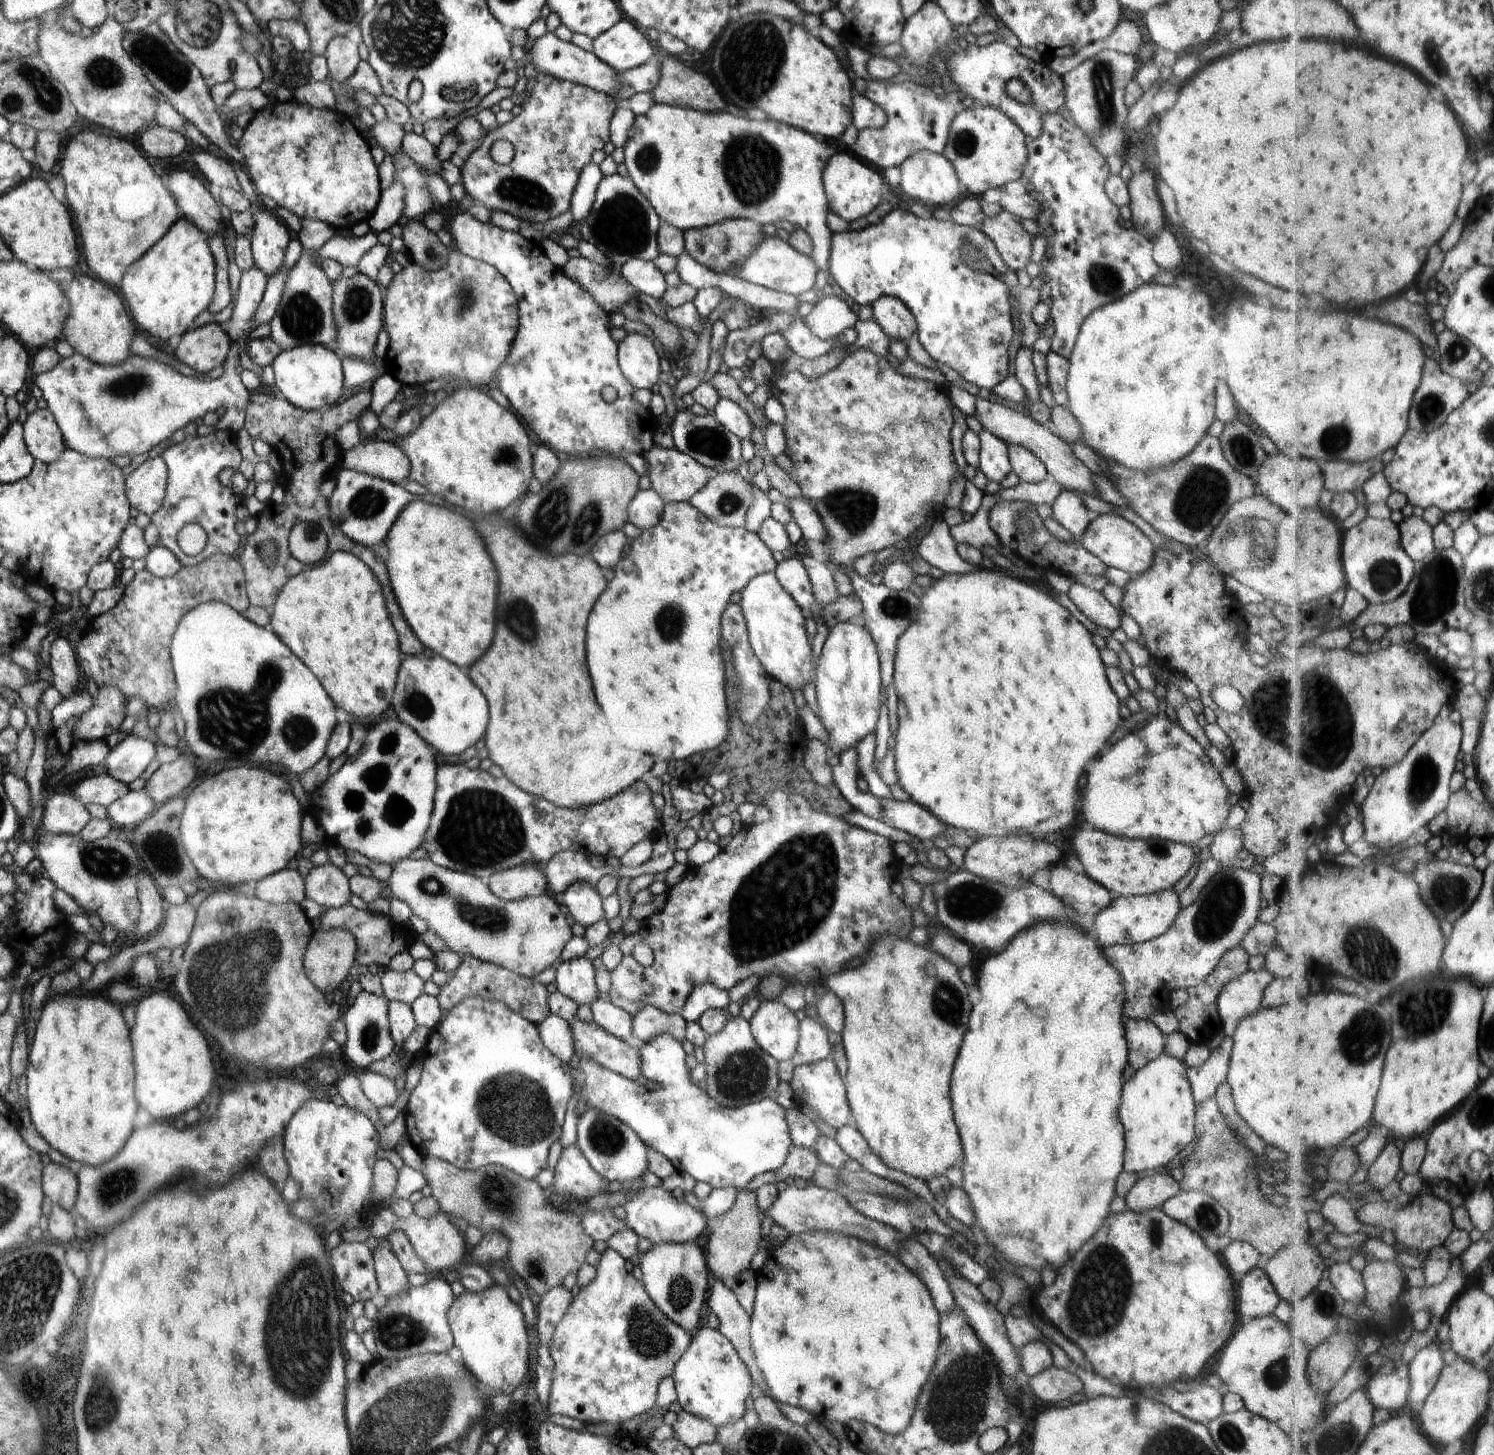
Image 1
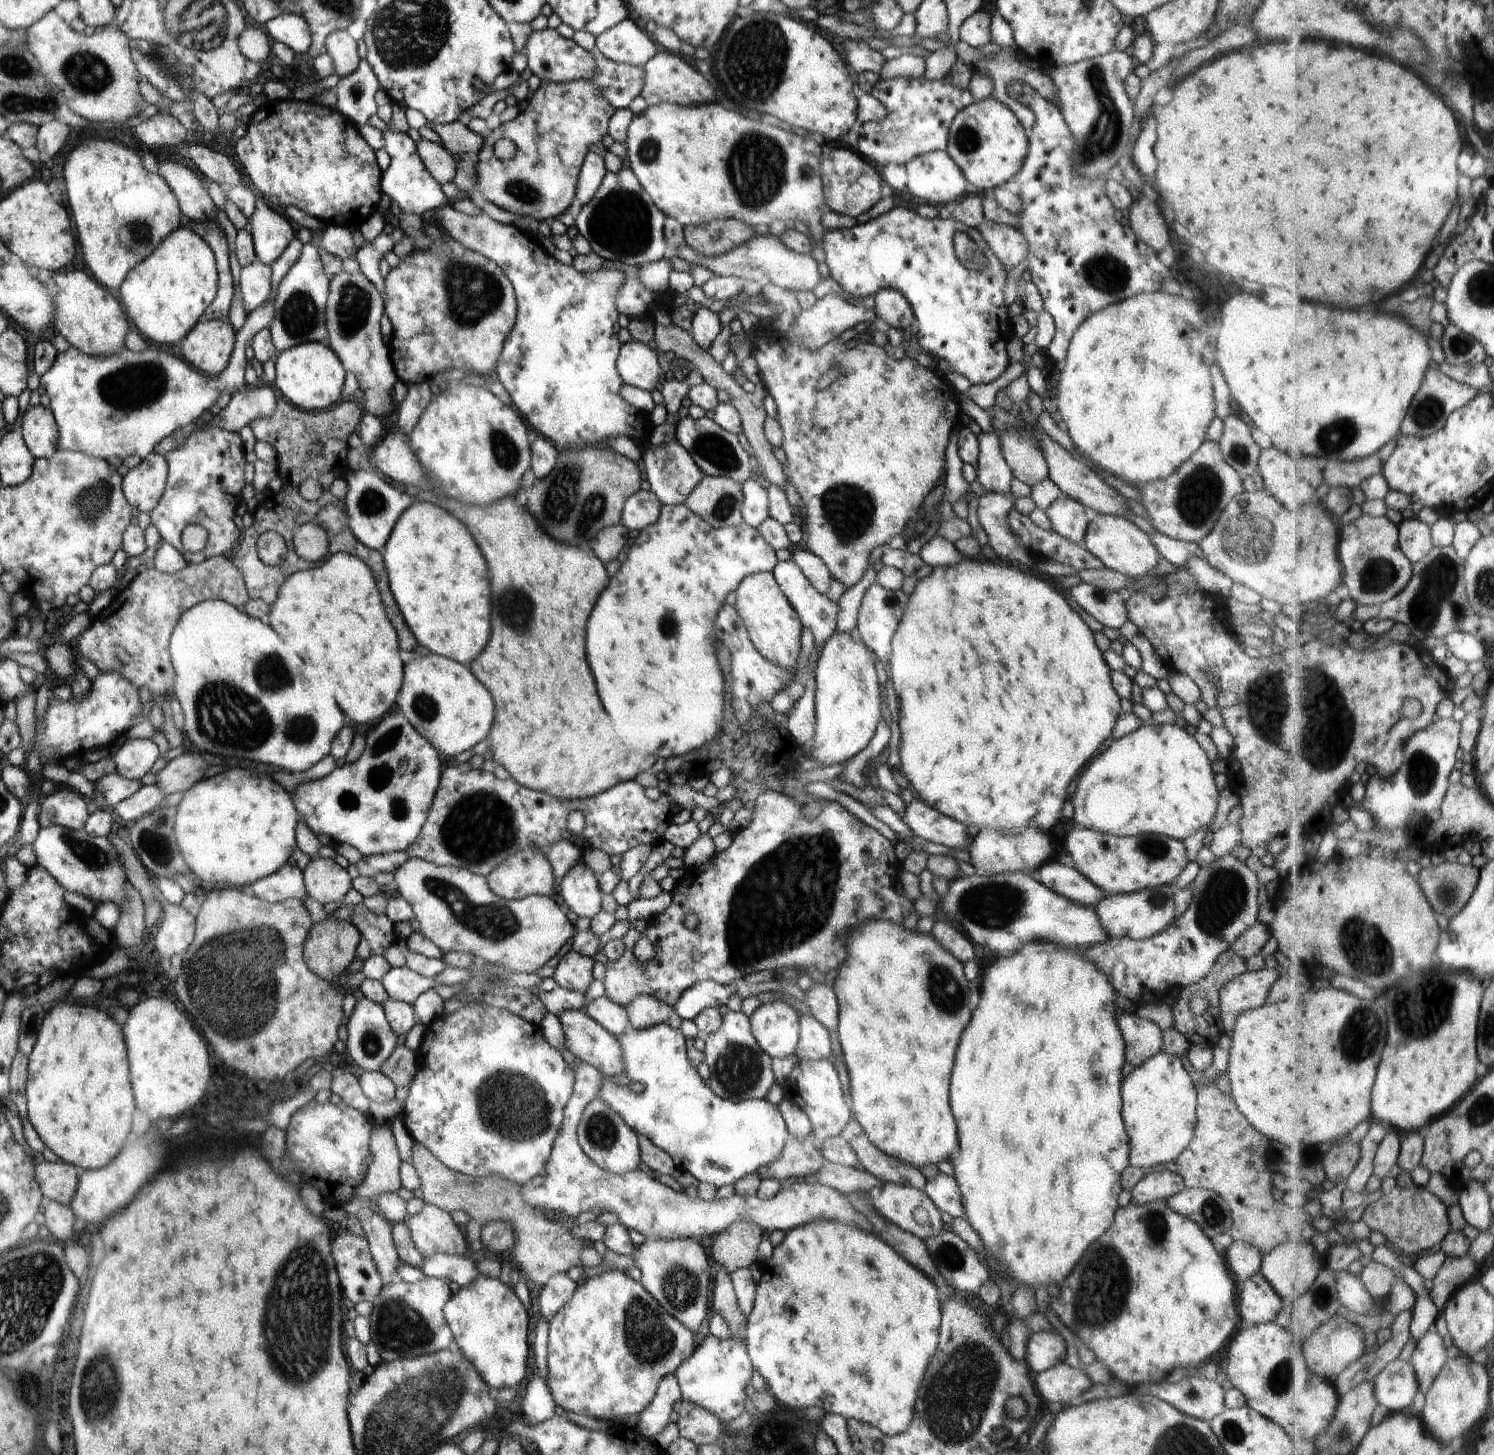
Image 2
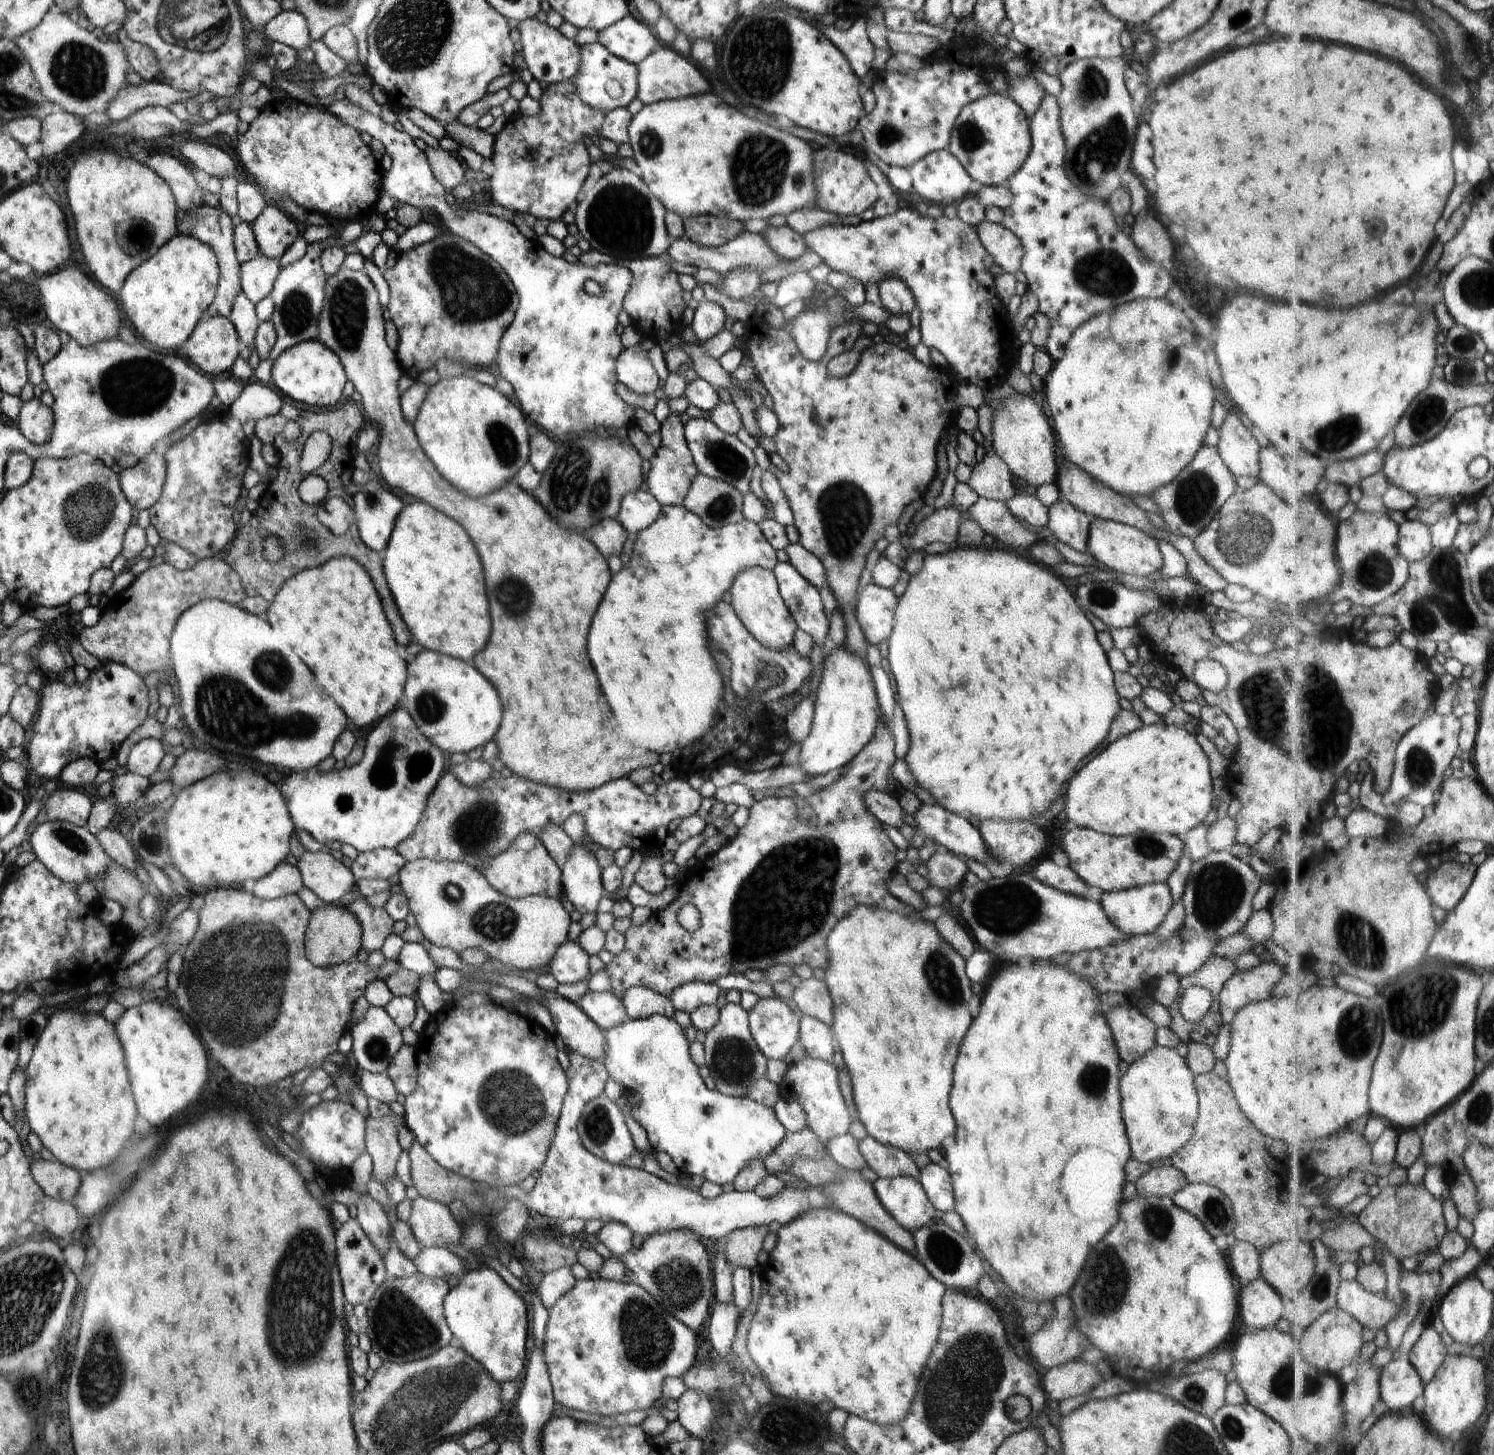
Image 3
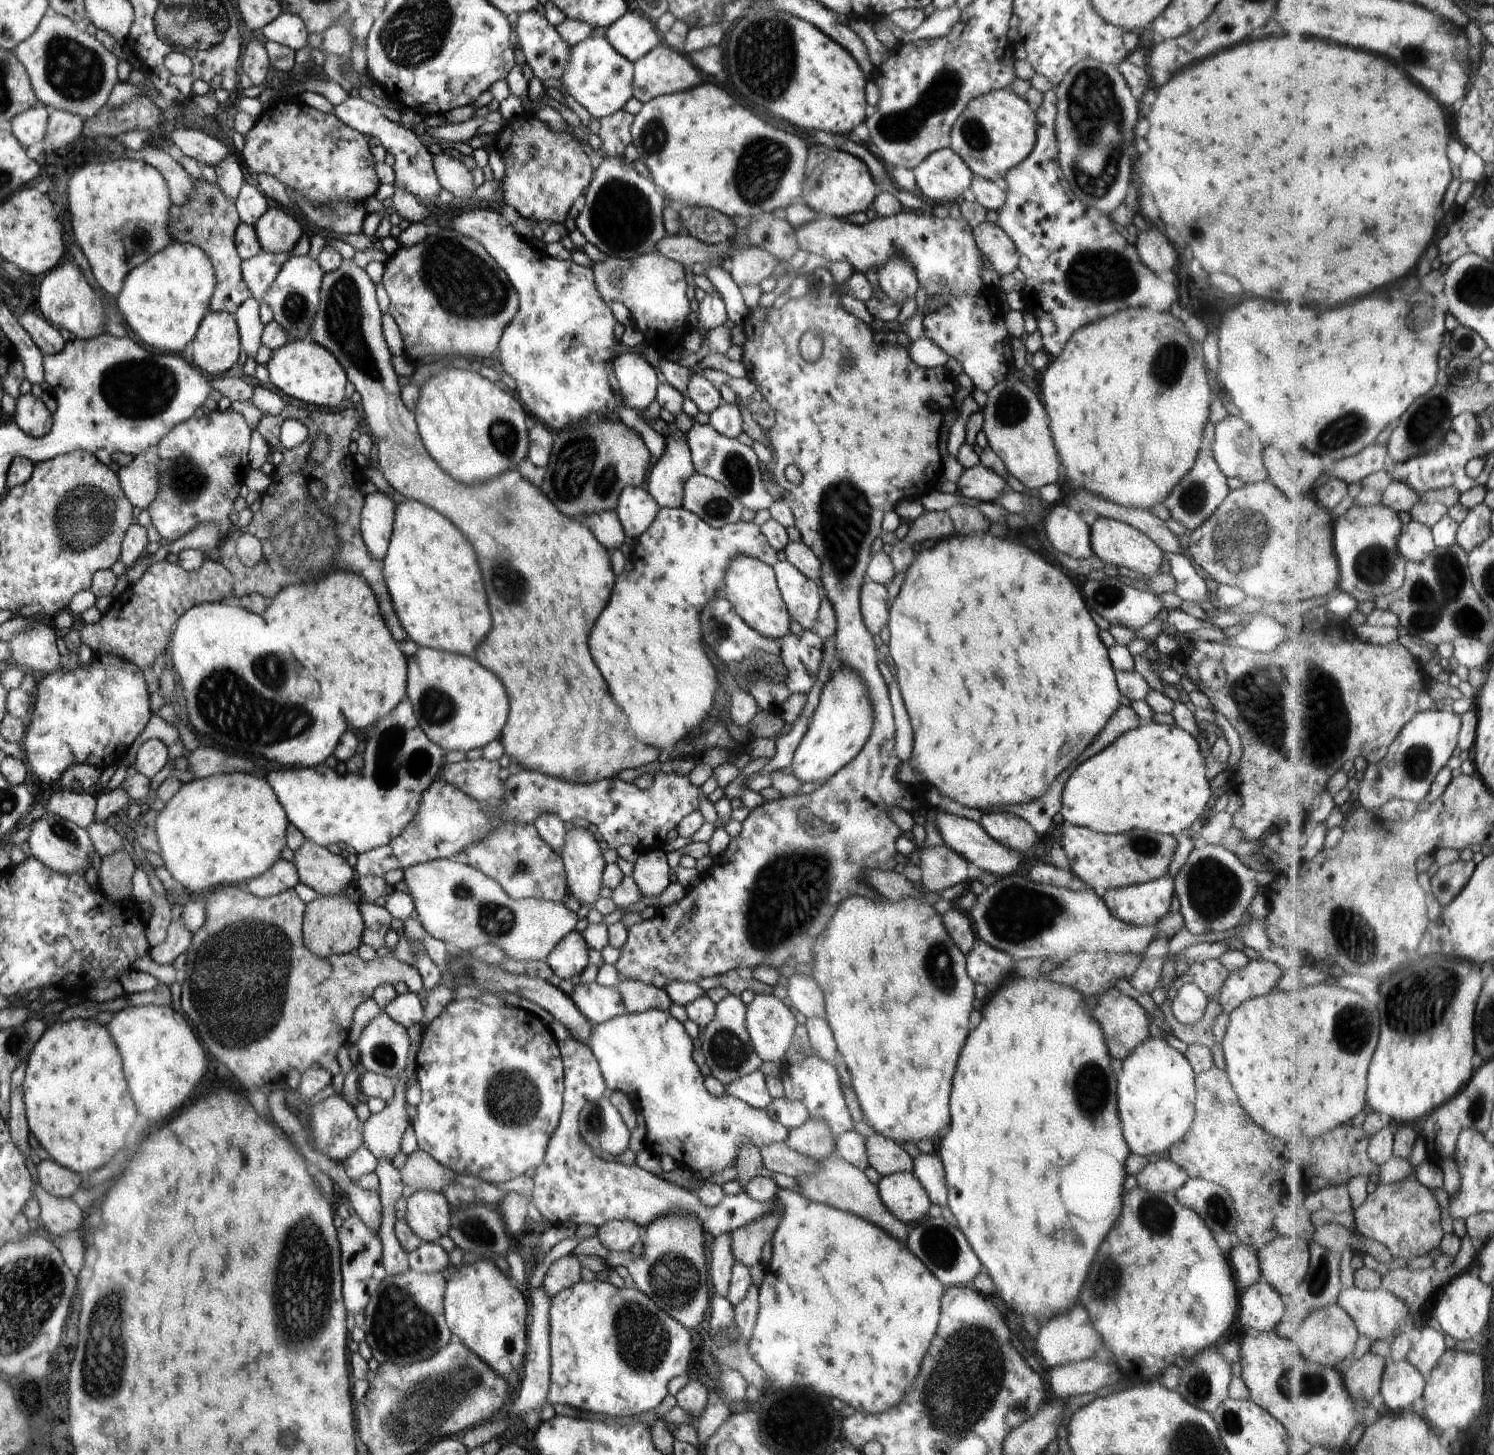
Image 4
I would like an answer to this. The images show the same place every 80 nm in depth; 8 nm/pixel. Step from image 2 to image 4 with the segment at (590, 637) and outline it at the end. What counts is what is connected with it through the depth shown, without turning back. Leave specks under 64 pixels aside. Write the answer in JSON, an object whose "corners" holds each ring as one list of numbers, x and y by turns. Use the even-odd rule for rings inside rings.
{"corners":[[683,507,680,508,662,508,659,510,656,519,650,528,646,530,641,536,636,539,633,555,631,559,635,562,633,570,630,572,624,571,617,576,616,584,614,584,614,590,610,594,610,600,606,604,606,608,600,612,596,624,592,626,592,632,588,636,588,648,590,648,590,654,592,658,596,660,596,668,600,670,600,674,604,676,606,684,608,684,608,690,616,702,616,706,622,710,624,716,628,716,632,720,632,728,630,728,638,738,638,740,644,740,644,744,648,746,654,746,660,751,670,750,672,751,677,746,677,742,684,740,696,726,700,726,700,722,708,716,712,705,714,704,714,696,716,696,716,690,718,690,718,678,716,678,716,671,714,661,709,655,707,646,702,641,702,630,700,630,700,610,704,608,704,604,708,604,710,600,715,598,714,594,720,589,724,589,724,572,728,568,728,564,736,558,736,556,752,556,752,558,758,558,762,560,764,564,774,567,777,564,777,553,774,548,768,544,766,538,760,532,759,527,754,523,742,522,726,524,720,529,712,528,701,520,696,514,689,512]]}

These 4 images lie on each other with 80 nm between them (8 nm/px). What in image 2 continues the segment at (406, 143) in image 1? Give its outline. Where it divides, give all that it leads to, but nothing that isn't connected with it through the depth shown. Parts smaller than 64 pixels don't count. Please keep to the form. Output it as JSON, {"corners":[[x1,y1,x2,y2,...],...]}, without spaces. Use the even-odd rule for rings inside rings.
{"corners":[[415,135,415,146,426,170,438,184,452,183,456,174,453,156,442,145]]}

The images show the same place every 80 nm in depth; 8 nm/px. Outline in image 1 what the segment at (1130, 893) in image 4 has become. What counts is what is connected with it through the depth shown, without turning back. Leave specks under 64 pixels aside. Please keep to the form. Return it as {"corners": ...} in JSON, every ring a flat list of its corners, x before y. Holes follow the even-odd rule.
{"corners":[[1173,889,1138,897,1118,897,1108,908,1102,909,1102,912,1090,919,1088,934,1102,948,1151,941,1162,936,1174,924,1180,909,1179,896]]}

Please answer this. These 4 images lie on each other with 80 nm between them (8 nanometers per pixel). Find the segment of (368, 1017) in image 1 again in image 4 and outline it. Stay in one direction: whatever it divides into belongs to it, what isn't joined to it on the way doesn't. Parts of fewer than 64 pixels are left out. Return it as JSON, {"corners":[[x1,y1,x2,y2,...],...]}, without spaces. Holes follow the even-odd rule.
{"corners":[[382,1012,378,1016,374,1016,362,1036,355,1043,360,1050,359,1063,364,1066,366,1071,378,1074,380,1076,386,1076,391,1081,397,1084,401,1084,402,1080,412,1070,414,1045,410,1041,407,1034,407,1029,404,1026,394,1022,388,1017,388,1014]]}

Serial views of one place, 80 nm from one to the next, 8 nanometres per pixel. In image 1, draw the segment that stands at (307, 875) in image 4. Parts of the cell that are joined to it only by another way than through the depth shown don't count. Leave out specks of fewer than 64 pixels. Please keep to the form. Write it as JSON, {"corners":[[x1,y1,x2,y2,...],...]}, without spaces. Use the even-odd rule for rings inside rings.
{"corners":[[332,863,314,867,305,878,305,895,327,909,340,908,350,900,349,878]]}

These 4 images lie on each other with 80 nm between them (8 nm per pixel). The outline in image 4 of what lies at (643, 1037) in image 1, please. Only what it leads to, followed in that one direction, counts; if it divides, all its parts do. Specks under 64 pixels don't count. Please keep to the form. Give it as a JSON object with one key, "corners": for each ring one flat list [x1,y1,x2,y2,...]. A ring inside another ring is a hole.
{"corners":[[620,980,616,986,622,996,622,1002,626,1006,626,1011,629,1014,637,1014,644,1010,664,1010,669,1012,668,1008,672,1006,671,999,662,988,656,988,652,984,644,984,640,980]]}

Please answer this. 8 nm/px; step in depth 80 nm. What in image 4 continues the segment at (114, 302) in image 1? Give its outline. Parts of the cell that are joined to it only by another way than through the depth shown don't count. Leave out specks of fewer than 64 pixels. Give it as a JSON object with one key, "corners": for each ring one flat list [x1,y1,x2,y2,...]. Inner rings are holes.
{"corners":[[70,261,50,270,38,288,38,308,41,316,58,330,66,328,77,339,90,340,104,335,106,310,98,294,88,284,82,269]]}

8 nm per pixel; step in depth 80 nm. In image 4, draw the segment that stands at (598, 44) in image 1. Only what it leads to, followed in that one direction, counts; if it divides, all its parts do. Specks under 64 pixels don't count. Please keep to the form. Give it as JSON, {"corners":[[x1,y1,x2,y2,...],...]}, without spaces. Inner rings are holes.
{"corners":[[637,12,625,13,608,27,605,38,614,50,618,50,632,63,663,44,662,36,657,33,654,21,644,18]]}

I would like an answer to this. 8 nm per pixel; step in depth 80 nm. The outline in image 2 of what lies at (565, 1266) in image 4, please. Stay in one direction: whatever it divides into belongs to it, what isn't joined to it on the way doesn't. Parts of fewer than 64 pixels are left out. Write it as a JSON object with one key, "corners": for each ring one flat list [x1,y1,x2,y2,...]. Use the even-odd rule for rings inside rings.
{"corners":[[566,1273,555,1274,542,1287,538,1310,548,1326,554,1315,572,1298,576,1287,576,1282,572,1281]]}

